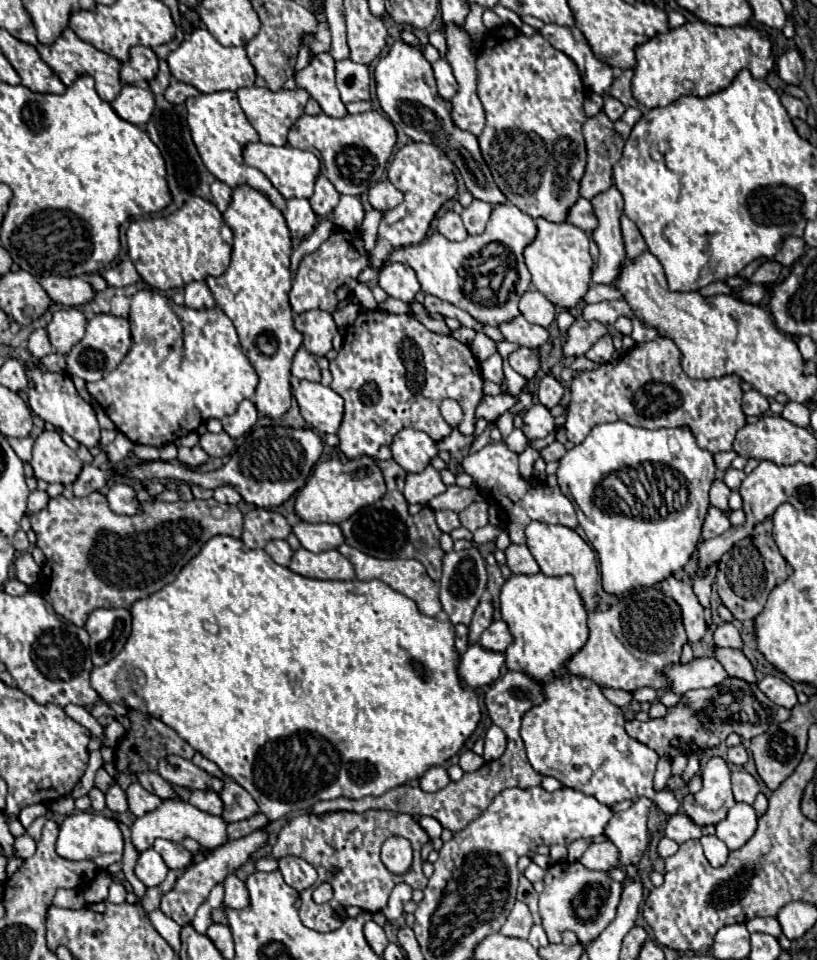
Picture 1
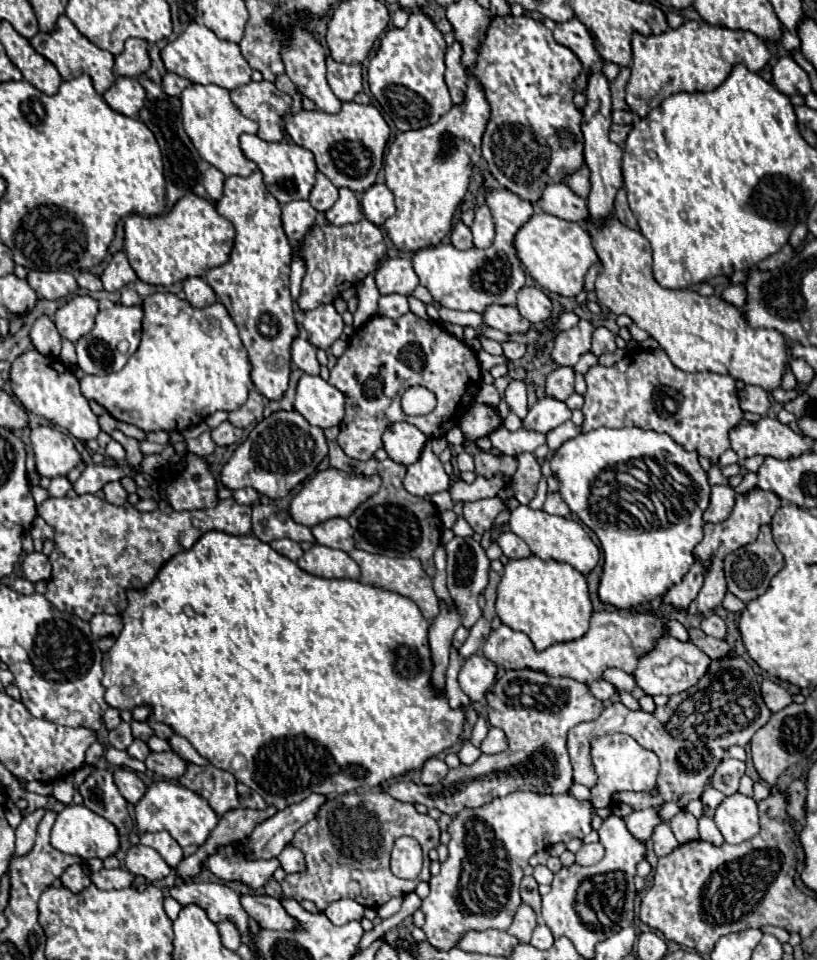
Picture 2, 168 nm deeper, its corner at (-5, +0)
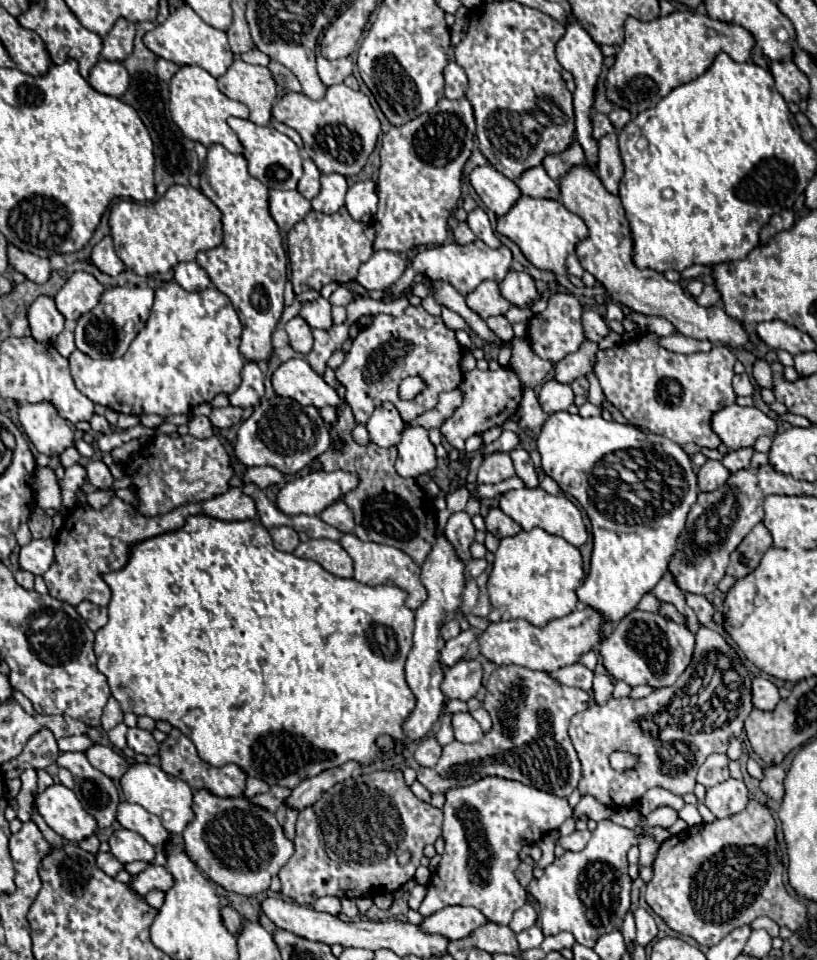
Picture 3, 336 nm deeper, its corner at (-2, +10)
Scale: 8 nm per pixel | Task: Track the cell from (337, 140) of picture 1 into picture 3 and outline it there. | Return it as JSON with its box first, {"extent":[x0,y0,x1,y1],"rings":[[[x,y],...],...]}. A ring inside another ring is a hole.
{"extent":[272,84,380,176],"rings":[[[346,84],[330,86],[322,100],[310,100],[304,94],[288,92],[282,100],[278,100],[272,108],[272,116],[294,128],[304,142],[306,154],[314,160],[322,174],[342,174],[354,176],[358,174],[368,156],[374,152],[376,140],[380,136],[380,120],[368,100],[366,94],[360,90],[352,90]]]}

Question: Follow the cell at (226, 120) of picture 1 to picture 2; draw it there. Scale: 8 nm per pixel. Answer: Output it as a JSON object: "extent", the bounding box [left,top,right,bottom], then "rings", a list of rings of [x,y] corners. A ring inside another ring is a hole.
{"extent":[181,84,257,176],"rings":[[[191,84],[181,94],[181,116],[183,116],[183,128],[187,136],[191,138],[193,146],[201,154],[203,160],[219,168],[225,176],[249,176],[253,170],[257,170],[257,164],[245,158],[239,146],[239,134],[257,134],[257,124],[249,118],[245,118],[231,102],[229,90],[221,86],[203,86],[203,84]]]}

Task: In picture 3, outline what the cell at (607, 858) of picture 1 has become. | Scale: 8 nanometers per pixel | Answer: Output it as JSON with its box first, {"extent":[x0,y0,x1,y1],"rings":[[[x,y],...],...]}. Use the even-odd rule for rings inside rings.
{"extent":[558,830,590,852],"rings":[[[584,830],[584,832],[574,832],[574,834],[570,834],[570,836],[562,836],[560,840],[558,840],[558,844],[564,848],[564,850],[572,850],[572,852],[580,852],[586,844],[588,844],[588,840],[590,840],[590,830]]]}

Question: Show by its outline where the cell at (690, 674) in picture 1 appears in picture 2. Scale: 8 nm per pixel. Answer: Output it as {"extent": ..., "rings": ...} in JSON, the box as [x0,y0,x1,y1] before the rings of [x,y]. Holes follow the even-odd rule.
{"extent":[631,634,711,696],"rings":[[[665,634],[665,636],[657,638],[653,650],[649,650],[645,656],[639,658],[639,664],[631,676],[633,676],[635,684],[649,696],[655,696],[655,694],[673,696],[673,694],[687,690],[689,686],[697,684],[697,680],[709,668],[709,662],[711,662],[711,658],[703,650],[697,650],[697,646],[693,646],[691,642],[681,642],[681,640]]]}

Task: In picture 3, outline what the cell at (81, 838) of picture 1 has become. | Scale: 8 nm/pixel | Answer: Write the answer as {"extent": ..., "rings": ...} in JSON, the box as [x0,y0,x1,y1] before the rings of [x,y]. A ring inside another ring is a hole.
{"extent":[36,784,98,842],"rings":[[[54,784],[46,792],[36,794],[36,808],[46,824],[68,842],[82,842],[98,832],[94,816],[90,816],[74,792],[62,784]]]}

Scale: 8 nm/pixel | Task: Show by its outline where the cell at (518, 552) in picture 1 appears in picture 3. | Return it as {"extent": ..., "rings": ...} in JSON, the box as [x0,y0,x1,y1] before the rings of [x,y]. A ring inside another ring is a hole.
{"extent":[484,508,522,540],"rings":[[[492,508],[484,520],[486,520],[486,530],[492,532],[498,540],[502,540],[502,536],[516,536],[518,532],[522,532],[522,528],[500,508]]]}

